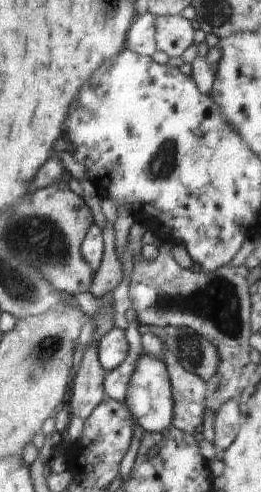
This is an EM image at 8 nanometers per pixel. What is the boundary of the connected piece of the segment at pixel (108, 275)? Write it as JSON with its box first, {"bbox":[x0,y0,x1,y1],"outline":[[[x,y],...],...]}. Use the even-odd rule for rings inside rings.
{"bbox":[89,221,123,298],"outline":[[[107,221],[102,228],[102,234],[105,245],[102,264],[98,268],[98,272],[94,273],[89,289],[94,298],[100,298],[110,290],[114,291],[118,282],[123,279],[121,262],[118,260],[116,250],[114,250],[114,224]]]}

